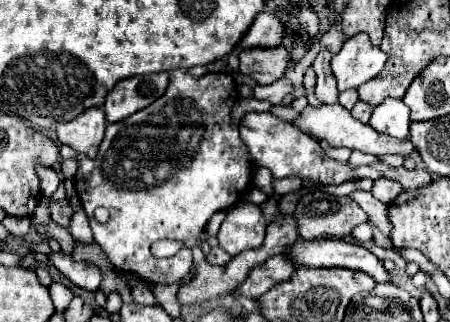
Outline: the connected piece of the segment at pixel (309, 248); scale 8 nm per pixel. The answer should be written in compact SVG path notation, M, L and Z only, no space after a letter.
M298 239L288 255L298 265L306 267L346 267L368 273L376 283L390 283L390 273L382 267L382 261L366 247L360 247L342 239L304 241Z

